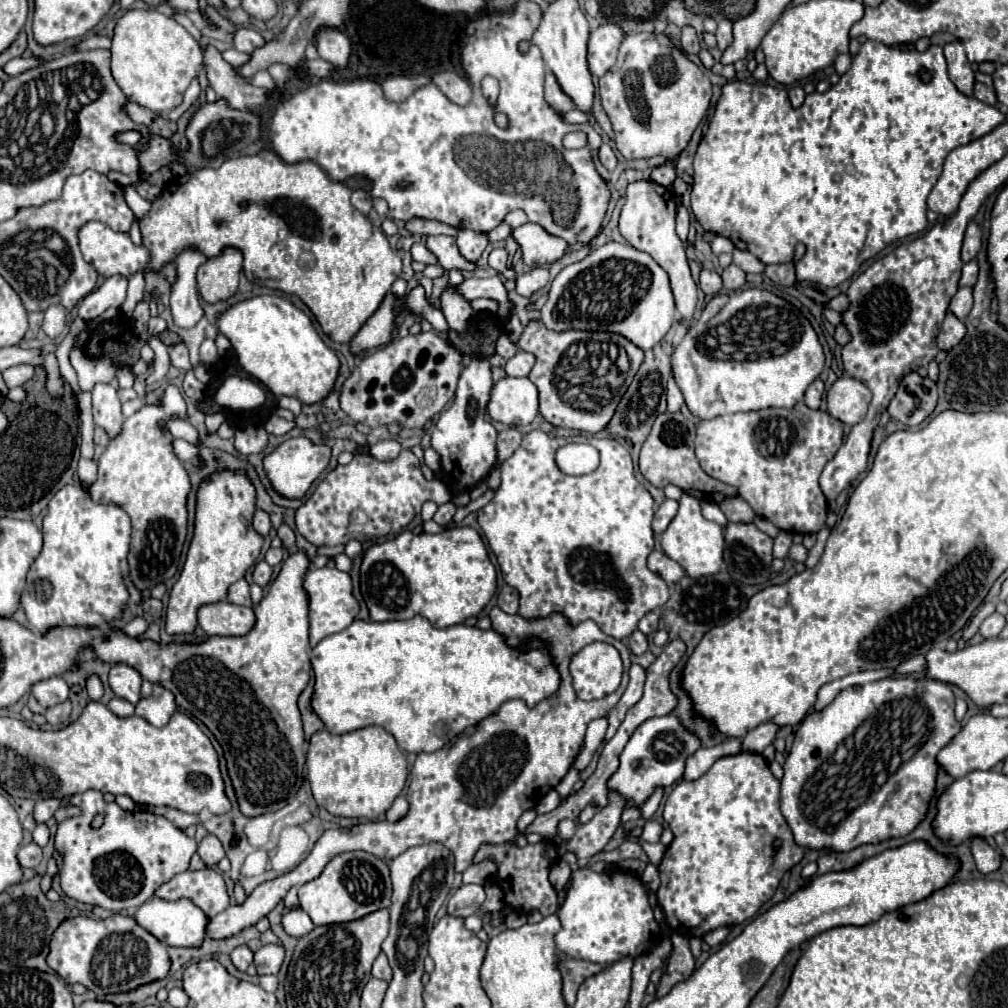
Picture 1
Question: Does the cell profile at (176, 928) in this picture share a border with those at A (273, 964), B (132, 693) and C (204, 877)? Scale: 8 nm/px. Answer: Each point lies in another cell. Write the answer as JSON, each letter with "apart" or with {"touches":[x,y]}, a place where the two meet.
{"A":"apart","B":"apart","C":{"touches":[185,897]}}

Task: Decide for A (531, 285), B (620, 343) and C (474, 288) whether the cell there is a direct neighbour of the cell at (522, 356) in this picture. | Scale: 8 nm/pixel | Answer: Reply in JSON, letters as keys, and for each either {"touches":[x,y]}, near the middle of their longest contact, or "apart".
{"A":"apart","B":{"touches":[532,354]},"C":"apart"}

